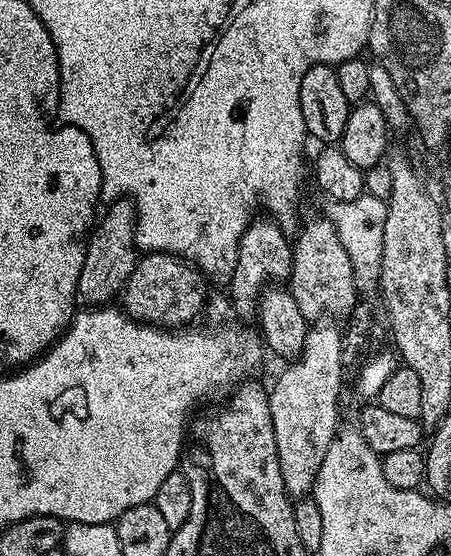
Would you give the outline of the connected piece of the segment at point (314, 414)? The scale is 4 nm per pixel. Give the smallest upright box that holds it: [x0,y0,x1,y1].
[268,325,346,500]

